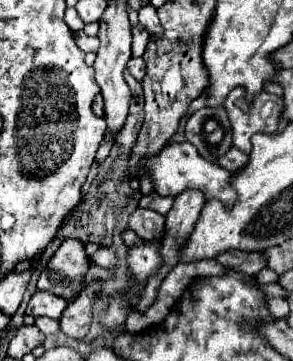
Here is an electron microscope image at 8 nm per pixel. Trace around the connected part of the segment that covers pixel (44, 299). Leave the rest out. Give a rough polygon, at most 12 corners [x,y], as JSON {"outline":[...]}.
{"outline":[[35,292],[27,304],[33,318],[59,320],[67,300],[53,292]]}

